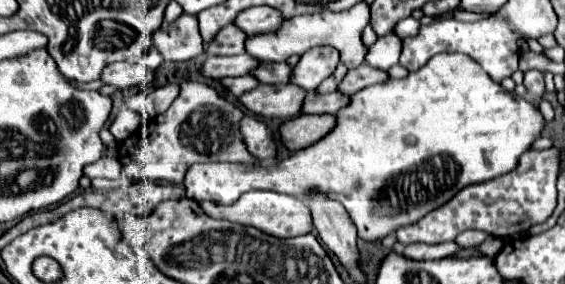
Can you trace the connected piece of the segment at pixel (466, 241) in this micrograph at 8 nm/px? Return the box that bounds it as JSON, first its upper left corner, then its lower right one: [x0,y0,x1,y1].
[455,231,487,249]

